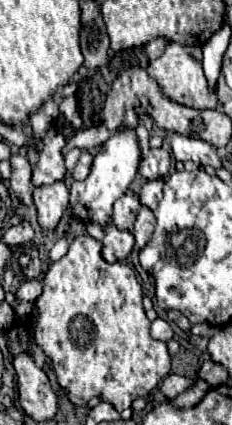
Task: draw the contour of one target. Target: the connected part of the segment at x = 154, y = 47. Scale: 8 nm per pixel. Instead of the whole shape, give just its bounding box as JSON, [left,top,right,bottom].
[145,37,168,60]

